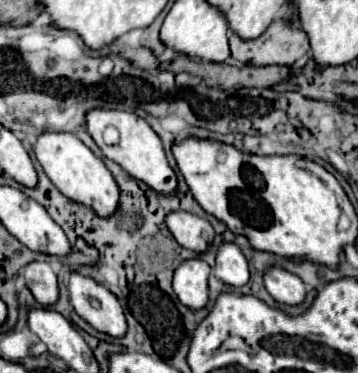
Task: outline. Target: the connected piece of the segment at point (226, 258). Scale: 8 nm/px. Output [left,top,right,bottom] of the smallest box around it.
[214,242,248,286]

